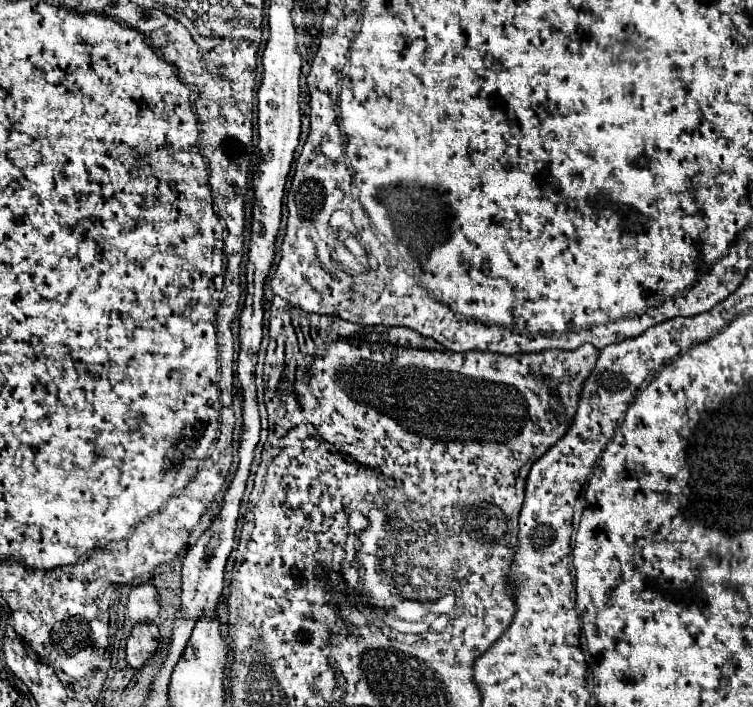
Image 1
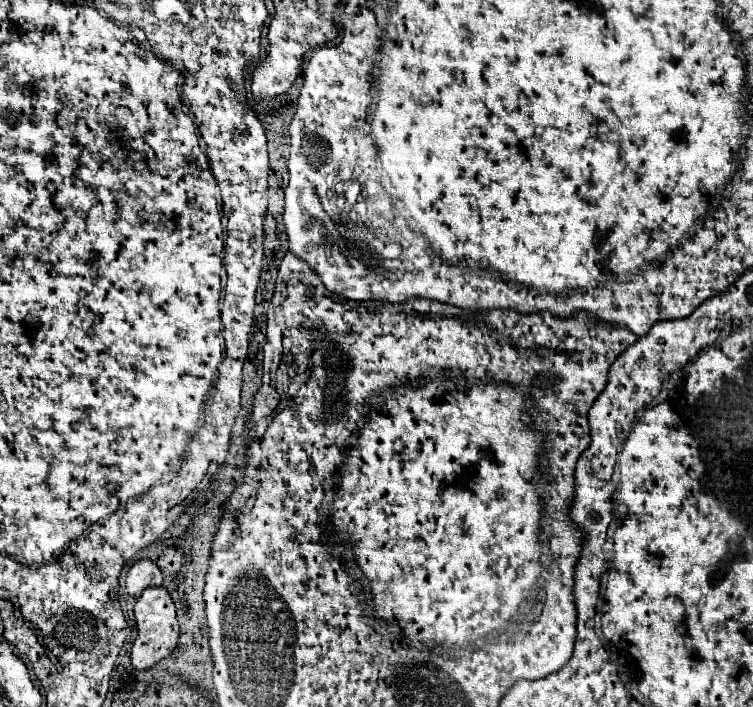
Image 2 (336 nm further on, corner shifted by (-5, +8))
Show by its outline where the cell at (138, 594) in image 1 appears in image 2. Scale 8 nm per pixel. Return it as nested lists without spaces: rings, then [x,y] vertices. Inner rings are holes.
[[[138,559],[126,575],[126,591],[132,597],[140,597],[146,587],[162,585],[162,571],[150,559]]]

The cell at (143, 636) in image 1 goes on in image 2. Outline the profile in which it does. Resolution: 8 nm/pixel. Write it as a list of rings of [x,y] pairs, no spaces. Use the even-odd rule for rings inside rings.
[[[164,587],[144,589],[142,597],[134,605],[134,615],[136,615],[138,637],[132,645],[132,667],[136,671],[144,671],[144,669],[154,667],[158,661],[166,659],[176,649],[180,625],[178,625],[178,619],[176,619],[176,607],[172,603],[172,597]]]

